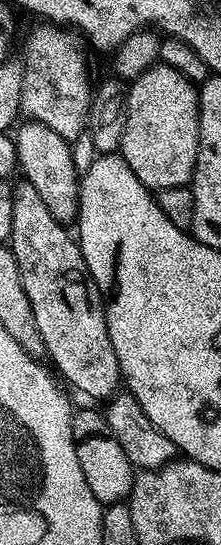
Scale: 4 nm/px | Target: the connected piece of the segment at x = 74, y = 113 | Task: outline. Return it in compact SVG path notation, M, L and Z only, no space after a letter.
M40 24L40 27L33 32L28 38L28 47L24 50L22 61L24 63L24 79L22 80L22 111L31 121L46 124L46 128L54 128L54 132L58 132L58 136L62 136L62 140L68 143L78 140L80 134L85 133L86 123L88 121L88 109L92 106L92 95L94 93L93 83L88 83L88 66L84 63L84 54L80 51L80 46L76 43L77 35L69 32L67 29L61 28L55 24Z

